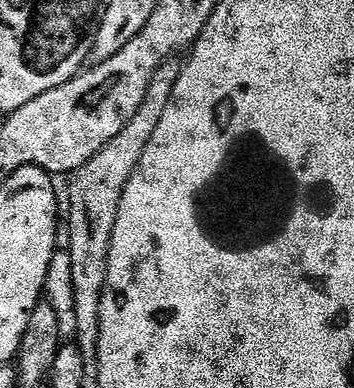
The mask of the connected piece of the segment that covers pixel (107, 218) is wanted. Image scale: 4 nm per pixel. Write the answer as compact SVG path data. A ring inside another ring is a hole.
M167 63L156 71L146 92L146 102L136 111L136 115L84 167L74 174L70 185L70 281L74 284L74 321L78 324L76 345L81 350L83 362L90 363L98 356L98 308L102 302L102 289L106 285L106 260L110 254L110 233L114 230L114 220L118 214L118 204L122 192L142 152L150 144L150 137L156 131L162 112L170 102L174 84L178 78L179 66Z

